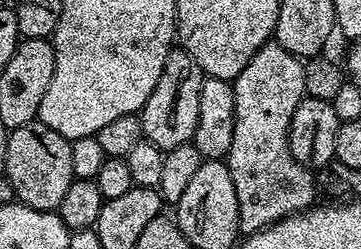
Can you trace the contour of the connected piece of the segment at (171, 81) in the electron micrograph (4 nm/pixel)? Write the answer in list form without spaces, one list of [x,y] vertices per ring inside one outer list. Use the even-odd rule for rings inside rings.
[[[171,51],[164,63],[164,71],[160,71],[160,79],[152,95],[148,95],[148,103],[144,103],[140,114],[143,138],[163,151],[191,144],[200,115],[200,87],[203,80],[202,68],[188,54]]]

